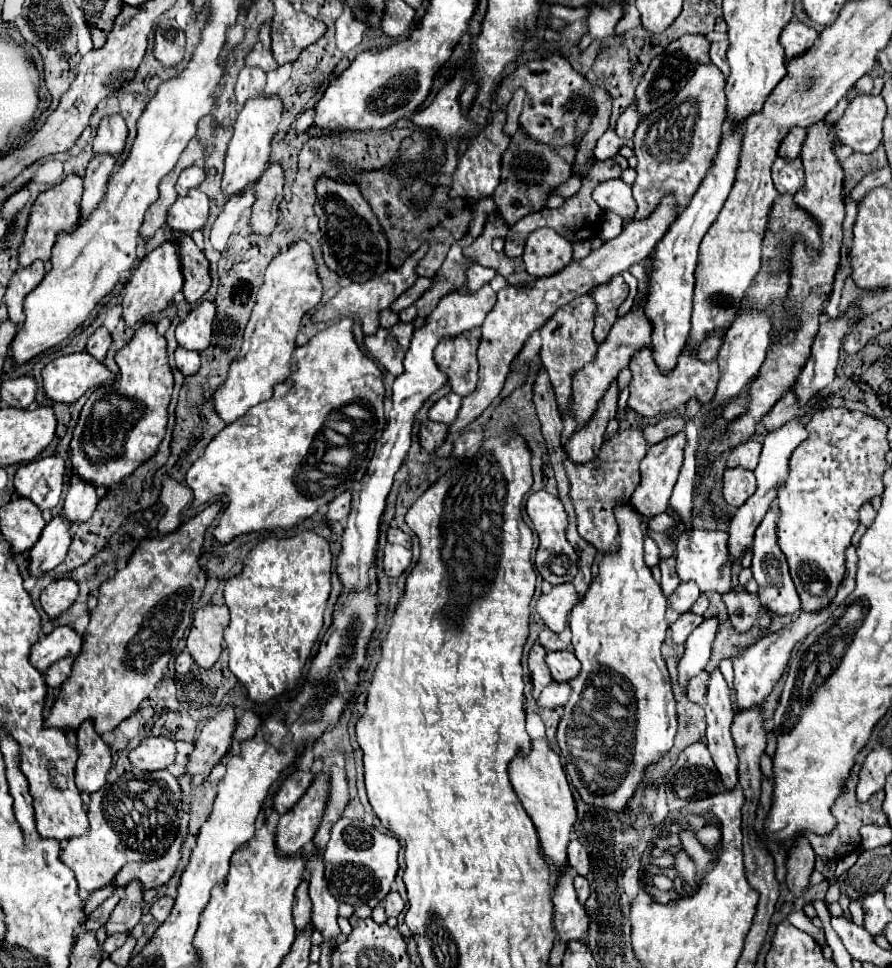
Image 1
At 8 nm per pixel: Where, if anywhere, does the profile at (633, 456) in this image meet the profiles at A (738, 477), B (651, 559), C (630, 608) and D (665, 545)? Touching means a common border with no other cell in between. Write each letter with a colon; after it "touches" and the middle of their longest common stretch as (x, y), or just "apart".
A: apart
B: apart
C: touches (618, 529)
D: apart

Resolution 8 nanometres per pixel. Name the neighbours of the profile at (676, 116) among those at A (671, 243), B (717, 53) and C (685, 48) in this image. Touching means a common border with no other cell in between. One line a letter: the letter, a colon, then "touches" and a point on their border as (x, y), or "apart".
A: touches (706, 171)
B: touches (718, 69)
C: touches (677, 92)

